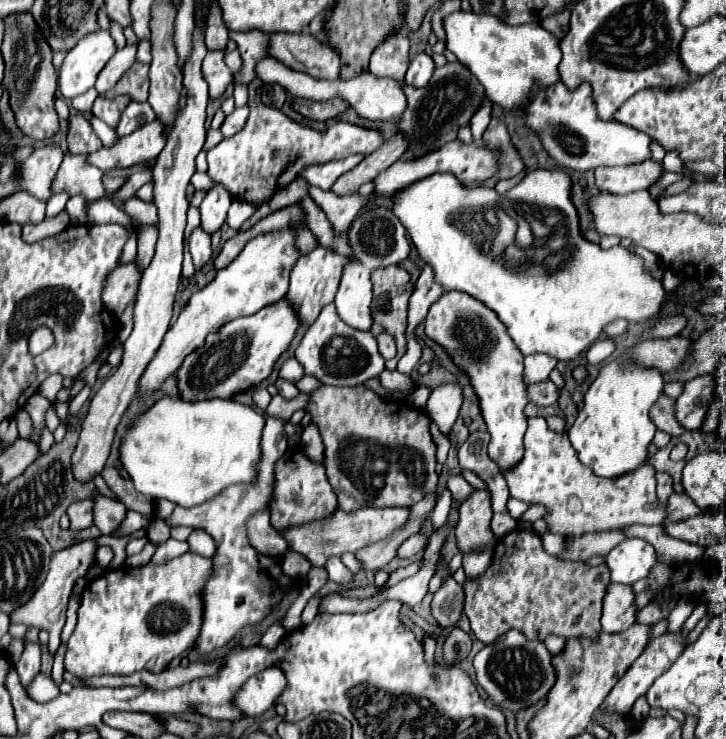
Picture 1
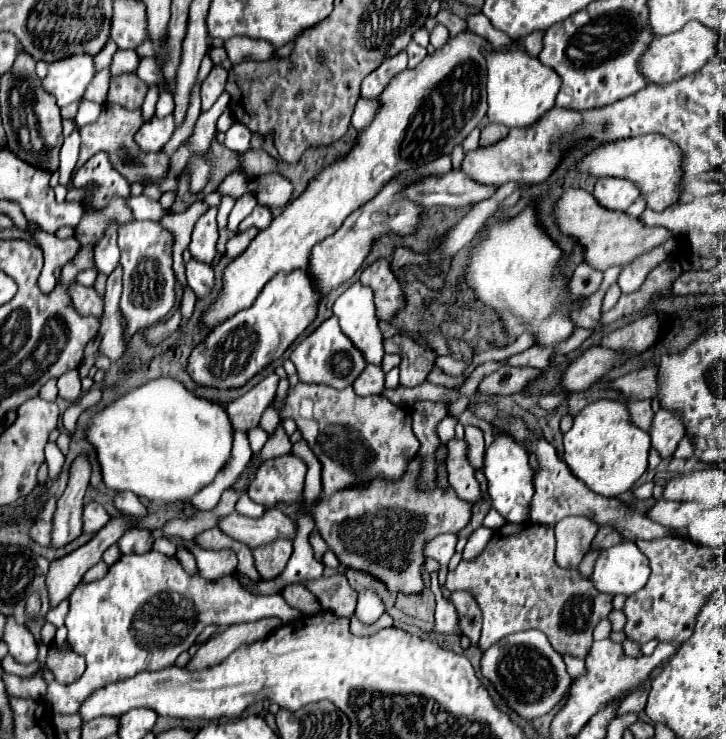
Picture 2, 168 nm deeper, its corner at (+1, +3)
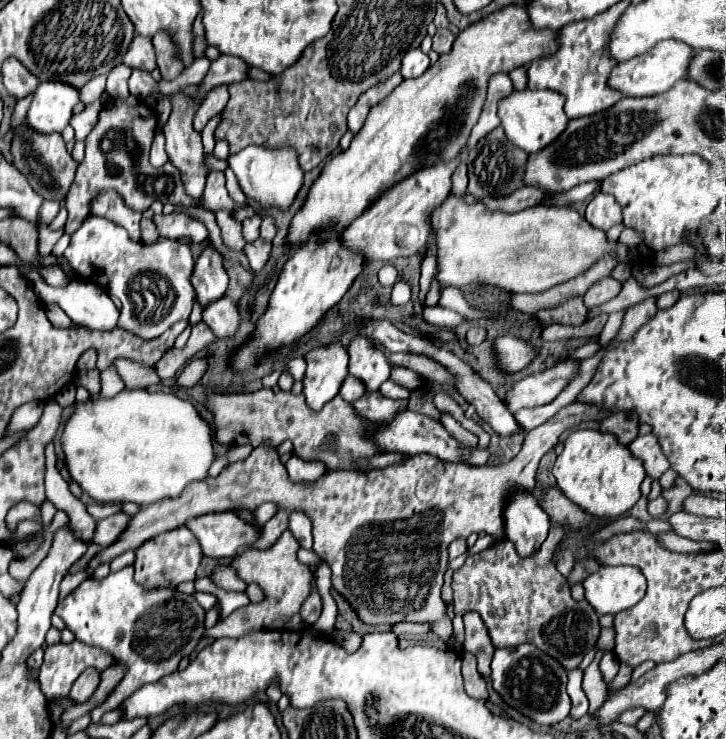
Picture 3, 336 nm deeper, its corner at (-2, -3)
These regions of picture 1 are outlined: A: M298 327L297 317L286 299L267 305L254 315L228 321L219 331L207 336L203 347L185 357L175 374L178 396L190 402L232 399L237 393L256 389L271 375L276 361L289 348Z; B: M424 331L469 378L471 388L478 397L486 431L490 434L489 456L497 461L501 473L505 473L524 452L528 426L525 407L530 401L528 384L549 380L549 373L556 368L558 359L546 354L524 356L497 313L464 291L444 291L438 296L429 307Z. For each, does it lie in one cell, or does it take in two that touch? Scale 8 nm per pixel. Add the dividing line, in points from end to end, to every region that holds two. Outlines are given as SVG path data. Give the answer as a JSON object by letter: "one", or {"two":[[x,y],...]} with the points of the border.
{"A":"one","B":{"two":[[524,356],[524,381],[527,384]]}}

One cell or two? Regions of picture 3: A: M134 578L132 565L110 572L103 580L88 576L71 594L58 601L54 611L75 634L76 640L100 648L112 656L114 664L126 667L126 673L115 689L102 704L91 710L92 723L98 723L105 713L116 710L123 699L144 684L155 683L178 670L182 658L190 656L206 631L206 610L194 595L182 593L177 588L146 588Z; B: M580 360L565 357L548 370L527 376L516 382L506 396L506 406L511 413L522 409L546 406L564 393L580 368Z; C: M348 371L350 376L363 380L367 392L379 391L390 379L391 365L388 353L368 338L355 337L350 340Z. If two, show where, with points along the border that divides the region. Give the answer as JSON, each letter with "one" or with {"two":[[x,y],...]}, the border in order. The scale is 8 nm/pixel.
{"A":"one","B":"one","C":"one"}

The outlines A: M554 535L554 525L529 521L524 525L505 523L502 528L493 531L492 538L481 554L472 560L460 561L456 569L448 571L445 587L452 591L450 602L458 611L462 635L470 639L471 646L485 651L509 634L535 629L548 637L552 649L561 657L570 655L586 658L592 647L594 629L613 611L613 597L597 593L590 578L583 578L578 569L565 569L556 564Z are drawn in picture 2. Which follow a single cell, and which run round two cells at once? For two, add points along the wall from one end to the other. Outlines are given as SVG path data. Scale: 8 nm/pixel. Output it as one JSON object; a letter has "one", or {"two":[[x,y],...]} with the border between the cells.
{"A":{"two":[[452,592],[465,590],[477,603],[482,615],[479,646]]}}

